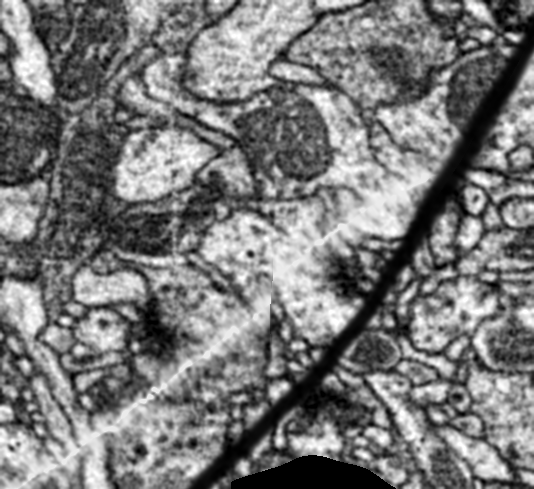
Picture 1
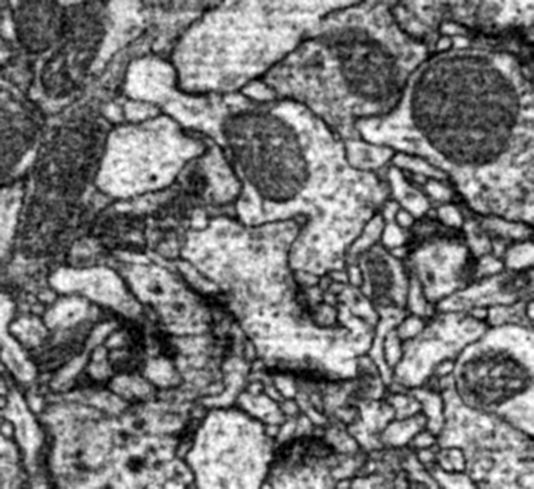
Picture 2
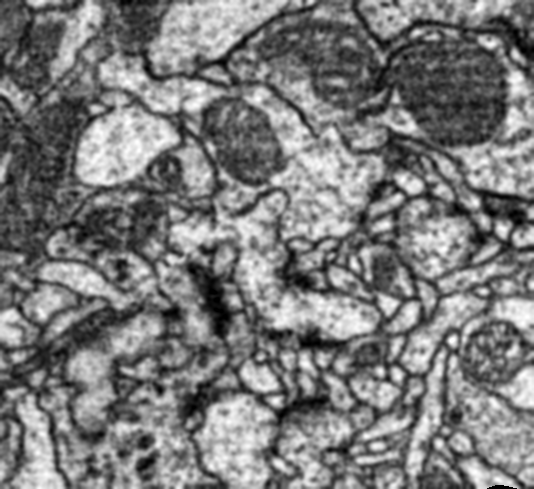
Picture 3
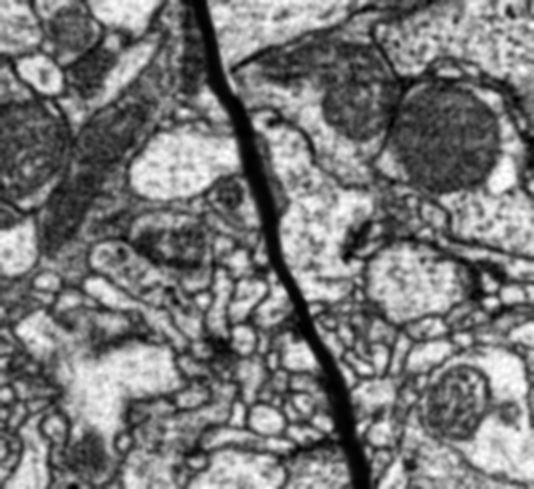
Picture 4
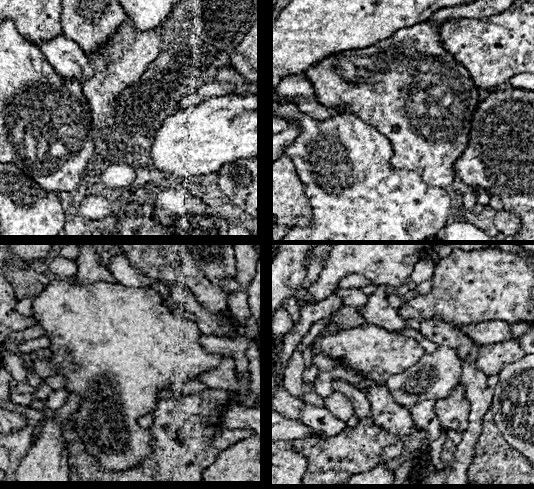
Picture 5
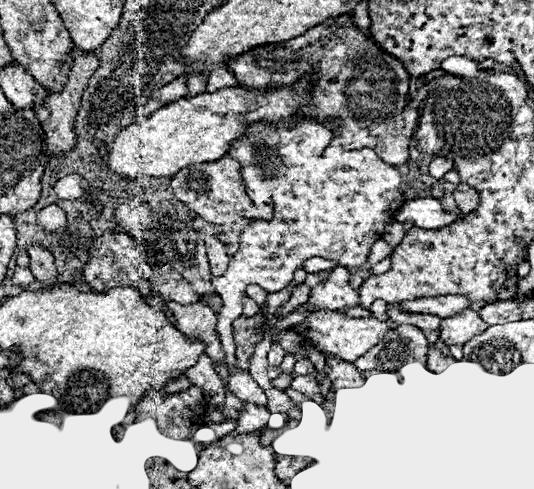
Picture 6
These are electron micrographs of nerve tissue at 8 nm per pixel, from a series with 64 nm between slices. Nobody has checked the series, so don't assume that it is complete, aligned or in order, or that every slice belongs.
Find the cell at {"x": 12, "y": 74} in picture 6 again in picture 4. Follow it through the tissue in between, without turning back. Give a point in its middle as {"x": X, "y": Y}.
{"x": 49, "y": 80}

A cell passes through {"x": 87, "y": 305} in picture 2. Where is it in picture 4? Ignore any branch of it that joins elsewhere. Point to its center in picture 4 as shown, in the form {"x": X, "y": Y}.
{"x": 72, "y": 298}

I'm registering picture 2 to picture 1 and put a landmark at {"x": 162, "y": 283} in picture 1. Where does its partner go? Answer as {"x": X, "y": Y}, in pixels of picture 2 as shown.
{"x": 137, "y": 280}

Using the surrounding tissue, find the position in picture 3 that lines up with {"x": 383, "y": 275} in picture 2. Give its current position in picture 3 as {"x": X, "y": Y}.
{"x": 382, "y": 258}

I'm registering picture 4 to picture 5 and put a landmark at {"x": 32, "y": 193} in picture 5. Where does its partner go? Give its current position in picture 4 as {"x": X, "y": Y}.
{"x": 10, "y": 221}

